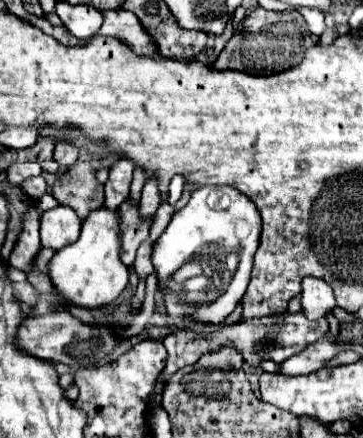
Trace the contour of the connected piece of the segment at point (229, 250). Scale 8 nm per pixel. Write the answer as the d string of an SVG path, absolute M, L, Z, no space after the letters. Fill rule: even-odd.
M208 185L194 191L186 207L174 213L162 237L152 245L150 259L164 291L166 313L172 317L188 315L204 325L224 323L224 319L236 309L236 305L240 303L240 299L248 289L250 269L260 241L260 227L262 221L258 209L252 205L252 201L246 195L238 193L236 189ZM230 257L236 257L236 265L230 263ZM188 261L200 263L206 269L206 273L212 269L212 277L216 279L216 285L222 285L222 293L218 295L216 301L206 305L192 305L184 299L176 299L176 293L164 287L170 275Z

